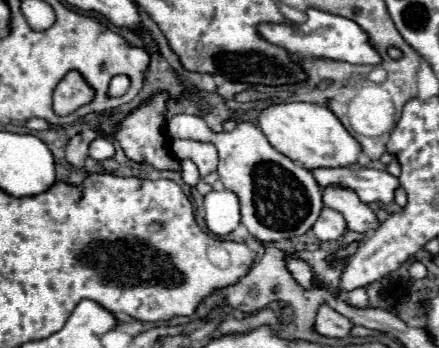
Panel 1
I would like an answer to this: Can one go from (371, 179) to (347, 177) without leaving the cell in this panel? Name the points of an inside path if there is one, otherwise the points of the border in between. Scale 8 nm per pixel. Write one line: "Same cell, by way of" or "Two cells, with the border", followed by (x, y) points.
Same cell, by way of (371, 185)

